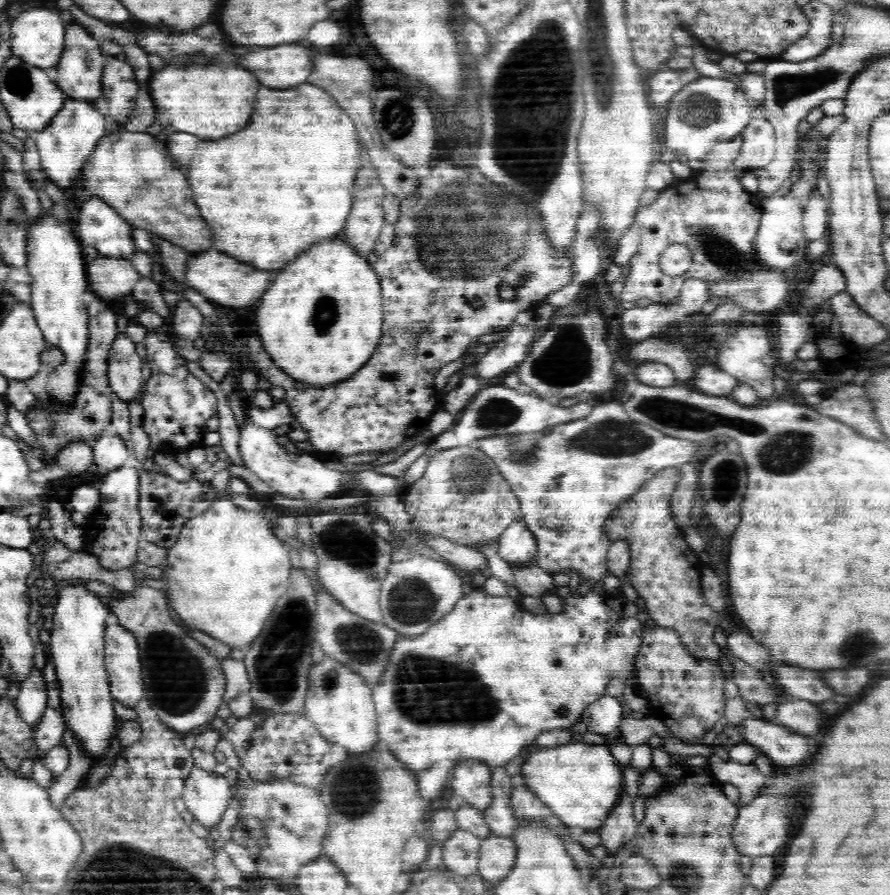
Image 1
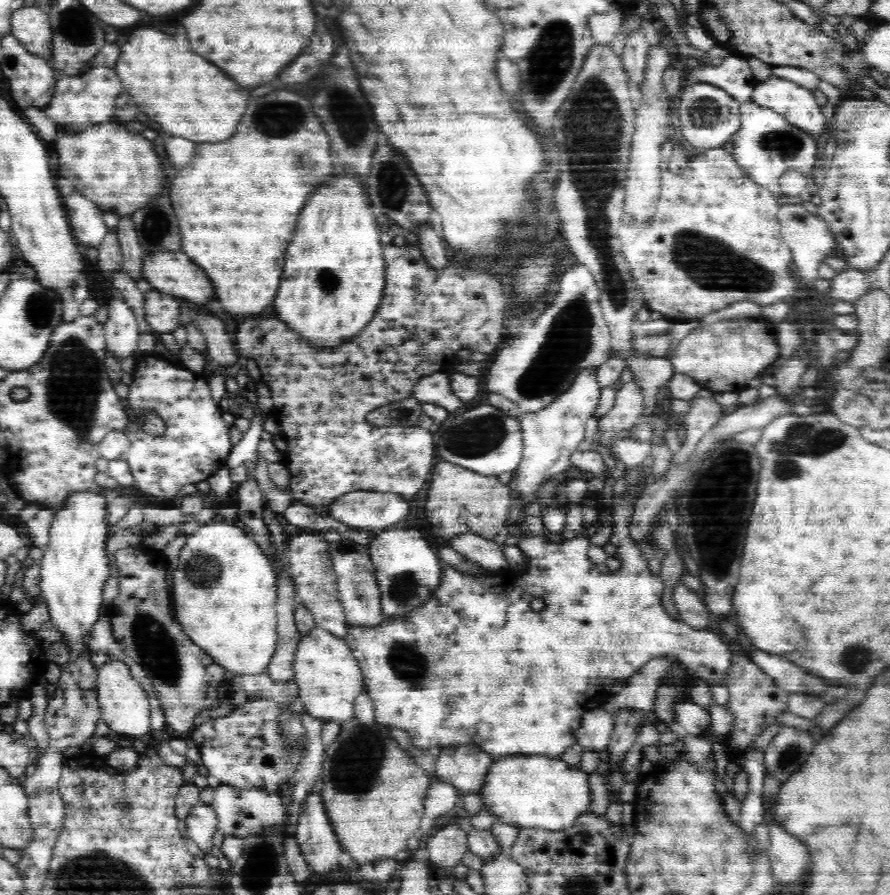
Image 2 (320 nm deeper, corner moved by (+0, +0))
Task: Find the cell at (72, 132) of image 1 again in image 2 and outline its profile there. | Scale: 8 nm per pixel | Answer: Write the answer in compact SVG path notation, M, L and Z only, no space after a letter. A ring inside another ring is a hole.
M98 66L88 72L88 76L64 76L55 87L52 102L45 109L45 114L55 126L64 130L82 130L86 126L94 126L94 122L114 120L116 96L122 92L122 84L112 68Z

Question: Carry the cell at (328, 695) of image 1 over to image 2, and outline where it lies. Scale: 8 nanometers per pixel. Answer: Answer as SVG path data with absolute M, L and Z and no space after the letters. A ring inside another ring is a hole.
M316 628L308 636L301 636L293 660L293 678L299 700L305 712L316 718L346 722L354 716L354 698L365 688L363 674L356 657L344 639Z

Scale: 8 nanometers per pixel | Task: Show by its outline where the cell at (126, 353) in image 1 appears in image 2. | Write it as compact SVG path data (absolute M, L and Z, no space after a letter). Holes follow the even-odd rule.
M122 296L112 299L107 307L107 320L103 324L107 350L118 360L132 356L137 350L140 329L135 314Z

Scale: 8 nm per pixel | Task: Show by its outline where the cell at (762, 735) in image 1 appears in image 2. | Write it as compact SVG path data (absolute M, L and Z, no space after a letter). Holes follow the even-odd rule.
M688 702L676 705L676 724L669 728L683 738L688 735L703 736L710 726L708 709Z

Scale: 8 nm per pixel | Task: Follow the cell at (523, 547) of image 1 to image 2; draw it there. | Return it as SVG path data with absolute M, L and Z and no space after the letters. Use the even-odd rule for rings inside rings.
M584 371L570 387L567 388L559 397L554 399L546 408L538 410L538 412L530 412L522 414L520 424L523 431L523 455L520 464L517 466L518 472L508 483L510 490L515 490L516 495L520 497L522 504L534 502L536 493L543 486L544 482L553 479L557 474L567 471L573 464L570 462L572 454L578 450L580 442L584 440L584 428L586 428L586 420L593 416L594 410L598 406L600 400L601 388L596 378L596 371Z

